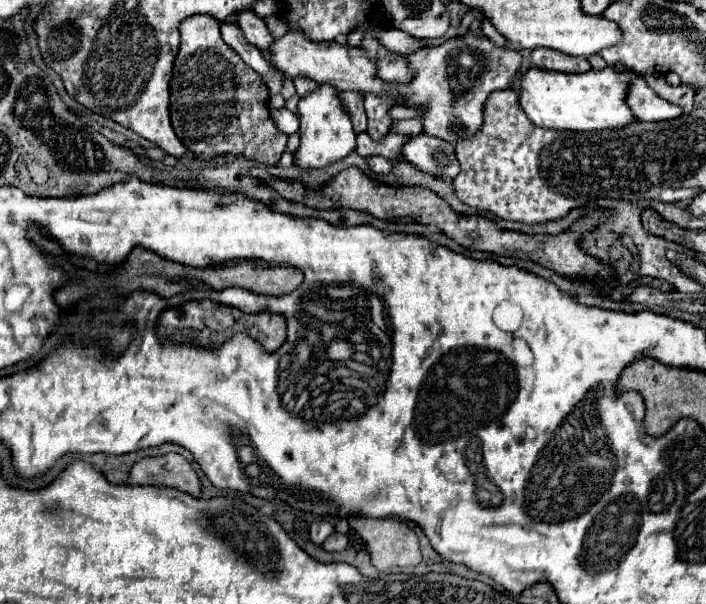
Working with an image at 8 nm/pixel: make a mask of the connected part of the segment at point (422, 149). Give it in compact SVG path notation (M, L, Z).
M426 132L410 136L402 146L402 156L422 172L428 172L436 178L452 180L460 172L454 146Z

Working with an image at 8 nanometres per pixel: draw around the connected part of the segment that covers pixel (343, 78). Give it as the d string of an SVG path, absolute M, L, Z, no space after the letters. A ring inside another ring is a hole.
M288 30L282 38L278 38L272 46L272 58L270 58L280 72L284 72L286 78L294 76L310 76L318 84L330 82L338 90L352 90L352 92L374 92L382 94L384 86L388 86L382 78L378 78L376 60L368 58L364 54L362 46L348 46L338 44L334 40L330 42L314 42L304 36L302 30Z

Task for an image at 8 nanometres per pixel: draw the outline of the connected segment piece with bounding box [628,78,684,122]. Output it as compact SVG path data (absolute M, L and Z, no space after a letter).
M644 78L632 82L632 90L628 94L628 106L632 108L634 116L642 122L660 122L676 118L684 112L682 106L668 104L668 100L662 100L652 88L648 88Z

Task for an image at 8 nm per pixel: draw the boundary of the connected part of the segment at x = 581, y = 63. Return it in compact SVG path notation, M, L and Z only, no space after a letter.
M534 48L532 50L532 64L550 70L550 72L588 72L588 60L576 60L574 56L564 56L562 52L552 52L550 48Z

